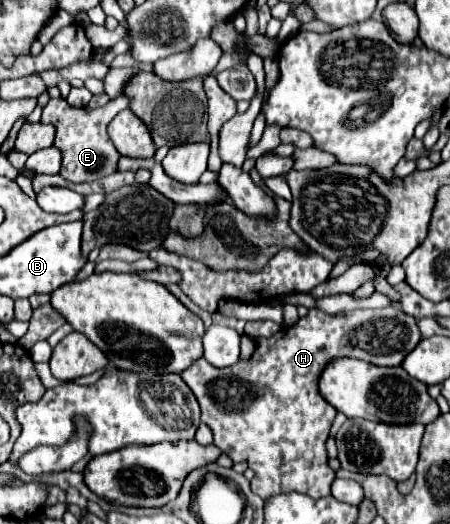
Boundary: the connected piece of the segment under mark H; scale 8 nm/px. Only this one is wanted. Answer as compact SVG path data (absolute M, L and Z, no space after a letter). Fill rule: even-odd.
M395 307L387 309L355 309L329 315L321 309L311 309L293 327L283 327L273 337L255 339L255 351L249 359L239 359L233 367L215 369L205 359L195 361L183 371L183 381L195 393L201 405L201 421L213 431L213 445L227 453L233 463L245 461L255 471L251 489L263 501L279 493L299 491L309 497L329 497L335 471L329 467L325 443L331 435L331 423L337 409L323 401L317 381L325 365L335 357L353 357L379 367L399 367L407 353L411 353L421 341L417 319Z

